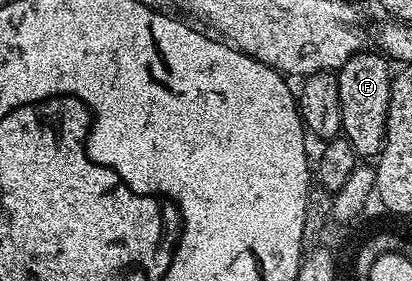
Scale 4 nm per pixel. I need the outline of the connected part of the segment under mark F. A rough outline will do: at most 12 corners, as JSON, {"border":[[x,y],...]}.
{"border":[[365,49],[336,75],[342,135],[360,157],[384,147],[394,78]]}

